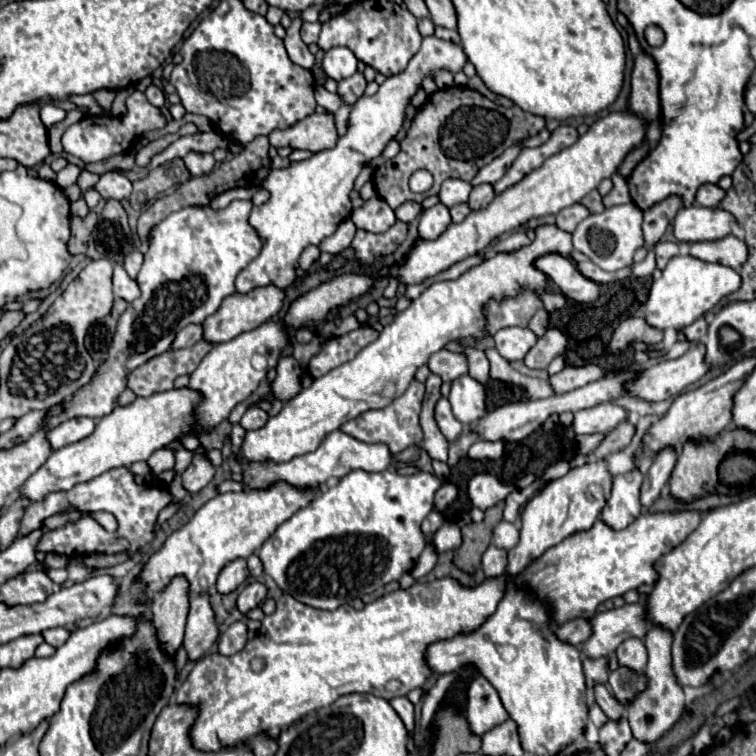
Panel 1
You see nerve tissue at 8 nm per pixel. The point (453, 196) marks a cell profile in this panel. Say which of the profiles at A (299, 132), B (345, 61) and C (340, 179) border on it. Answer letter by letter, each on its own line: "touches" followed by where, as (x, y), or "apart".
A: apart
B: apart
C: apart

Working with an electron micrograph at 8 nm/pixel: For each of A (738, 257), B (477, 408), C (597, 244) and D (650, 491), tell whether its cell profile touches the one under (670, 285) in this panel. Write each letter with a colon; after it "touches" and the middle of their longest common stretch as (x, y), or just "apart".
A: touches (712, 262)
B: apart
C: apart
D: apart

